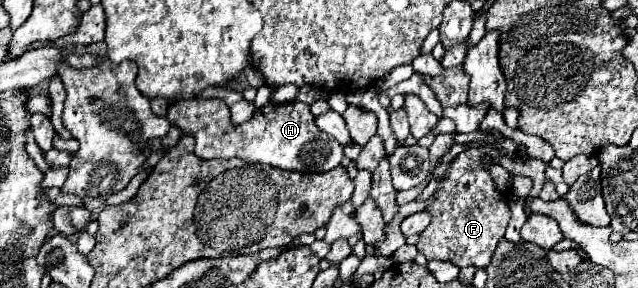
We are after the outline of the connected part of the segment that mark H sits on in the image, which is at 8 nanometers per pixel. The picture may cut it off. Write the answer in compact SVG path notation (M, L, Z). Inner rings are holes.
M179 99L177 103L173 103L167 111L167 119L181 129L181 133L193 135L197 139L195 145L195 153L203 159L229 159L229 157L239 157L245 161L253 161L253 163L263 163L263 165L271 165L271 167L279 167L285 171L303 171L303 173L325 173L335 169L341 159L343 159L343 147L341 143L337 143L337 139L333 139L331 135L325 135L317 125L315 125L315 117L309 111L309 105L305 103L283 103L283 105L275 105L275 103L267 103L263 107L259 107L255 111L255 115L243 123L243 125L227 125L223 129L223 115L231 115L229 107L225 101L221 99Z

